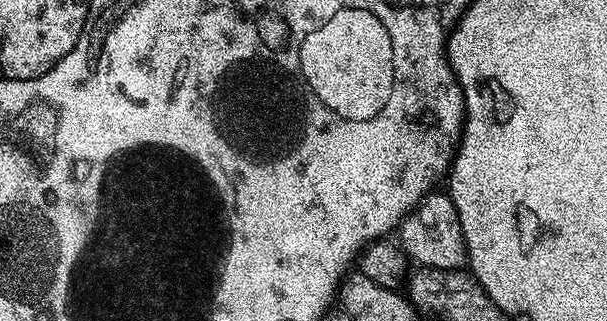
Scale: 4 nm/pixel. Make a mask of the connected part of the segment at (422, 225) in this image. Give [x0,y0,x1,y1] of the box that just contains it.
[397,192,465,270]

